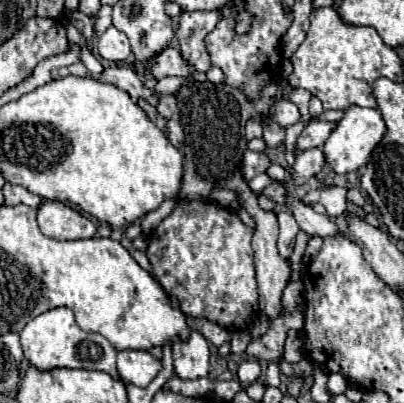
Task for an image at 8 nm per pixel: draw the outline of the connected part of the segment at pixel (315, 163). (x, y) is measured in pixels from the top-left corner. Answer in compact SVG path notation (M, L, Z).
M310 148L296 156L296 162L292 166L292 182L294 184L304 184L308 178L316 176L326 164L324 152L320 148Z

